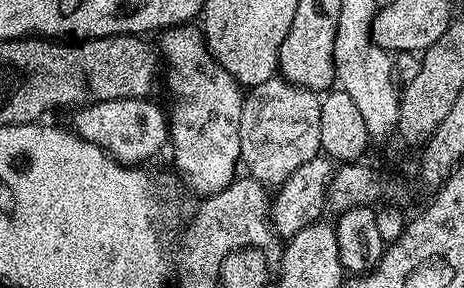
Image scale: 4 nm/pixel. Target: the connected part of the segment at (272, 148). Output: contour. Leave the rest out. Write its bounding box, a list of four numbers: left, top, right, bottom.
[240,76,322,186]

